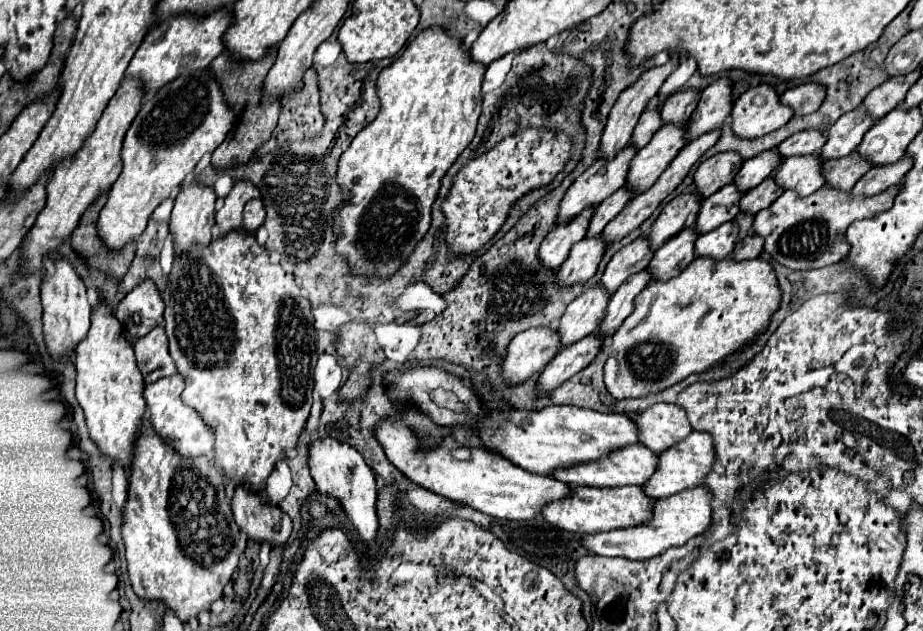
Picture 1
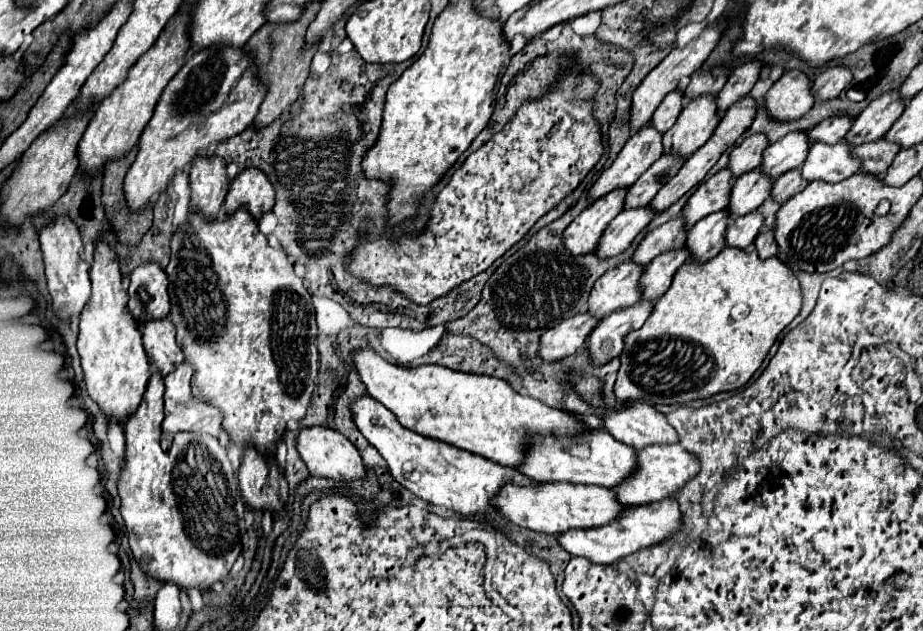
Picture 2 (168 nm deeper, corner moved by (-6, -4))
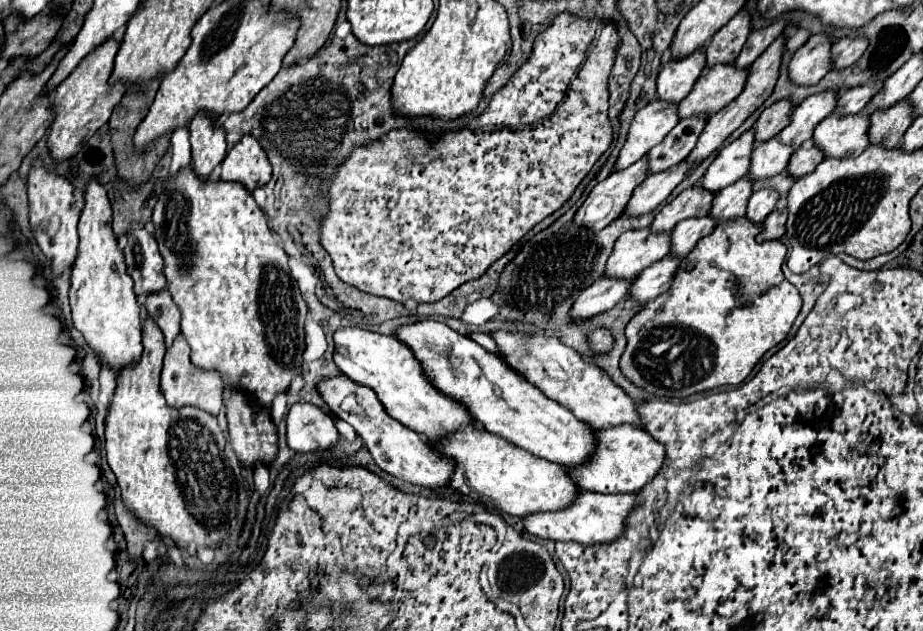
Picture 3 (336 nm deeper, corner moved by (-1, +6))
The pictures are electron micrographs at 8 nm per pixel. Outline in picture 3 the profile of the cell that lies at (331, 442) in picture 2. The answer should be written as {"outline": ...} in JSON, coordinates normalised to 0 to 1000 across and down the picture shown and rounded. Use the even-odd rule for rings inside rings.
{"outline":[[[320,639],[311,658],[311,702],[322,718],[359,712],[367,699],[365,677],[350,648],[337,639]]]}

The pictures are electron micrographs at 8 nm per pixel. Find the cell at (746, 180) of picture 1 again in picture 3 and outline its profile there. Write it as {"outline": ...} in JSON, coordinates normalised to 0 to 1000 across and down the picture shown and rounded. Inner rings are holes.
{"outline":[[[905,144],[874,154],[868,166],[859,173],[855,198],[842,214],[842,220],[846,220],[848,230],[855,233],[868,233],[872,223],[879,220],[879,211],[885,201],[885,195],[902,179],[905,160],[907,160]]]}

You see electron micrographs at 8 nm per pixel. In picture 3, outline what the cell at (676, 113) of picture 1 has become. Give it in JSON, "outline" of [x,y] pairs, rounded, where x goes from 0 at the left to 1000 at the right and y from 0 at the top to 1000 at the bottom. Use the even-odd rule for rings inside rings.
{"outline":[[[803,14],[788,40],[783,40],[772,55],[770,68],[764,74],[764,106],[772,106],[777,100],[790,103],[792,97],[796,97],[811,52],[811,24],[807,14]]]}

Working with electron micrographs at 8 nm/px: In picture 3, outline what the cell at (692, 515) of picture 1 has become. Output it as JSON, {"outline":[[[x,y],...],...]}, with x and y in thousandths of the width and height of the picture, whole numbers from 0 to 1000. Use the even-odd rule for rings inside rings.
{"outline":[[[629,781],[627,791],[601,813],[577,813],[569,819],[569,842],[575,848],[582,848],[586,854],[599,854],[599,857],[623,857],[634,867],[640,864],[653,864],[653,861],[664,861],[671,851],[677,848],[677,826],[681,813],[690,803],[690,784],[679,781],[679,784],[653,784],[653,781]]]}

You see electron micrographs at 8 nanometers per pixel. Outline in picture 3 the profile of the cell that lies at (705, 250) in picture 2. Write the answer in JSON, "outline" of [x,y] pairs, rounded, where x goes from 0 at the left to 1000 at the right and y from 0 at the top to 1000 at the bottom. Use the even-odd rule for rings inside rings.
{"outline":[[[805,281],[794,293],[790,293],[788,300],[775,306],[768,344],[772,344],[772,350],[792,350],[805,344],[809,315],[814,309],[814,293],[816,290],[811,287],[811,281]]]}

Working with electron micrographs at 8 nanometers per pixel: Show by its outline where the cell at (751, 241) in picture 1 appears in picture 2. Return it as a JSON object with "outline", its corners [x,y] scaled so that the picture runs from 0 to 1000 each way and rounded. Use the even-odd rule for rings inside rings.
{"outline":[[[832,363],[832,366],[821,369],[821,379],[817,382],[817,391],[819,391],[823,410],[839,407],[841,398],[843,398],[843,385],[841,385],[841,379],[839,379],[839,363]]]}

